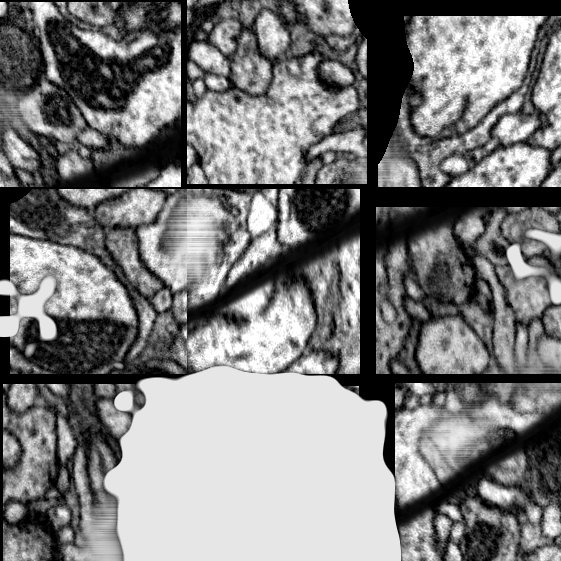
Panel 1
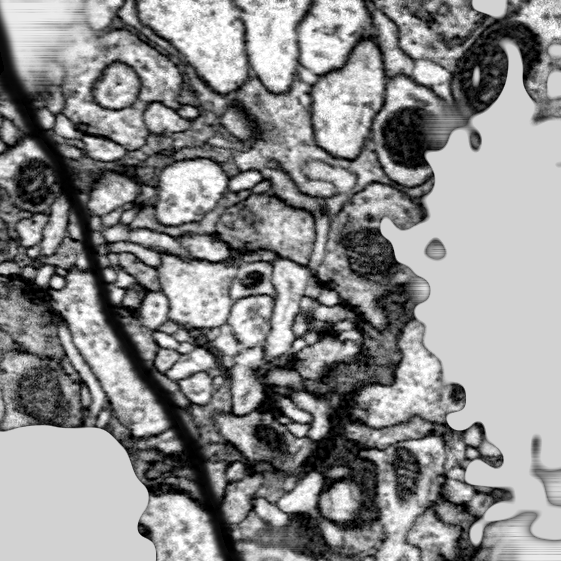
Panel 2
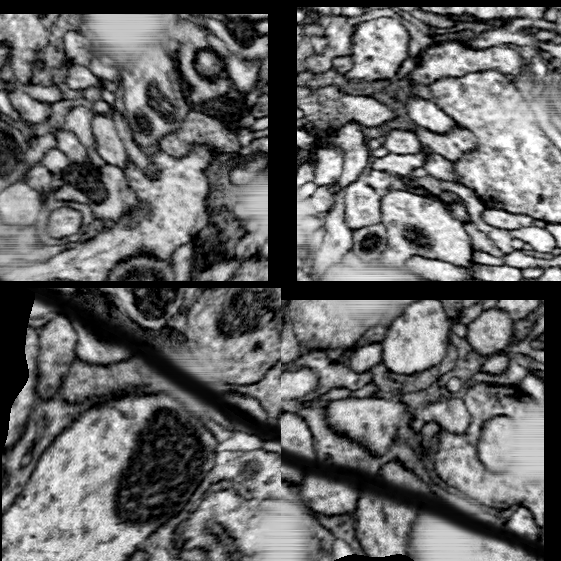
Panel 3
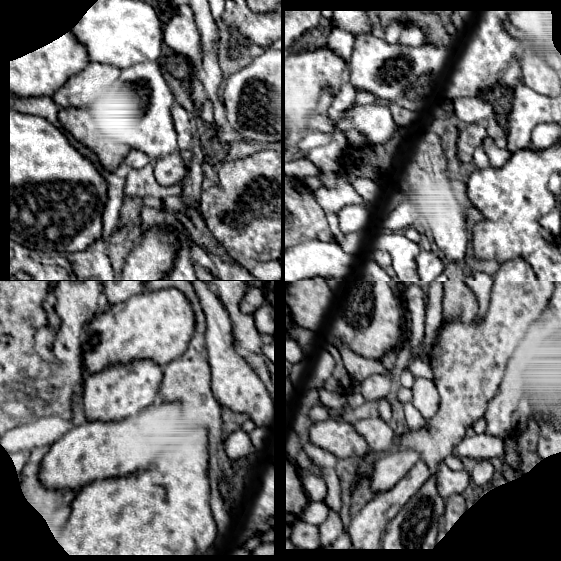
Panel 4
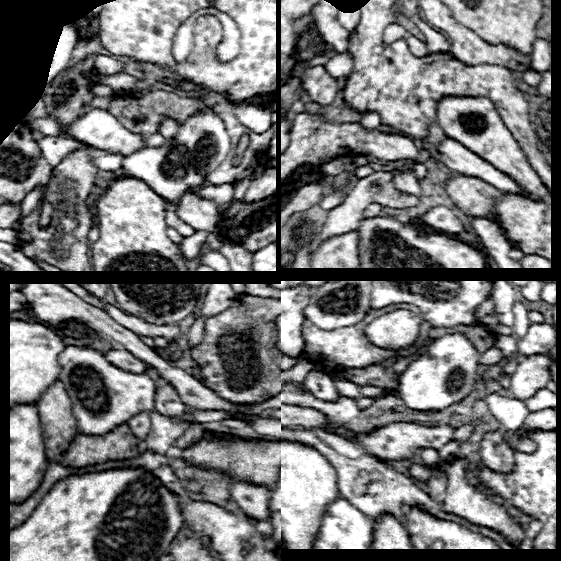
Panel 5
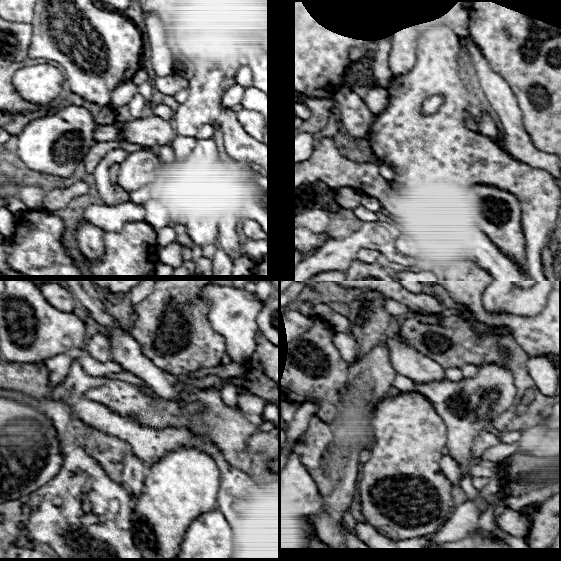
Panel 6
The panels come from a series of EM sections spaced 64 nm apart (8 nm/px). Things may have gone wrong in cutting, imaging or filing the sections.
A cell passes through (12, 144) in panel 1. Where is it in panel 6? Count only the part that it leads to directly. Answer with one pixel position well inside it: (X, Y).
(57, 296)

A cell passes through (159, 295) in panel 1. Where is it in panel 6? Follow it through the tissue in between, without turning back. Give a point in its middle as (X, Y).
(59, 366)

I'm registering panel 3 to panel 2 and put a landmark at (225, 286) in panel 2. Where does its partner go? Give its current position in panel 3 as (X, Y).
(396, 229)

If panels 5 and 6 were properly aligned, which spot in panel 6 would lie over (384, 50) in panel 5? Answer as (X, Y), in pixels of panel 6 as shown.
(429, 110)

